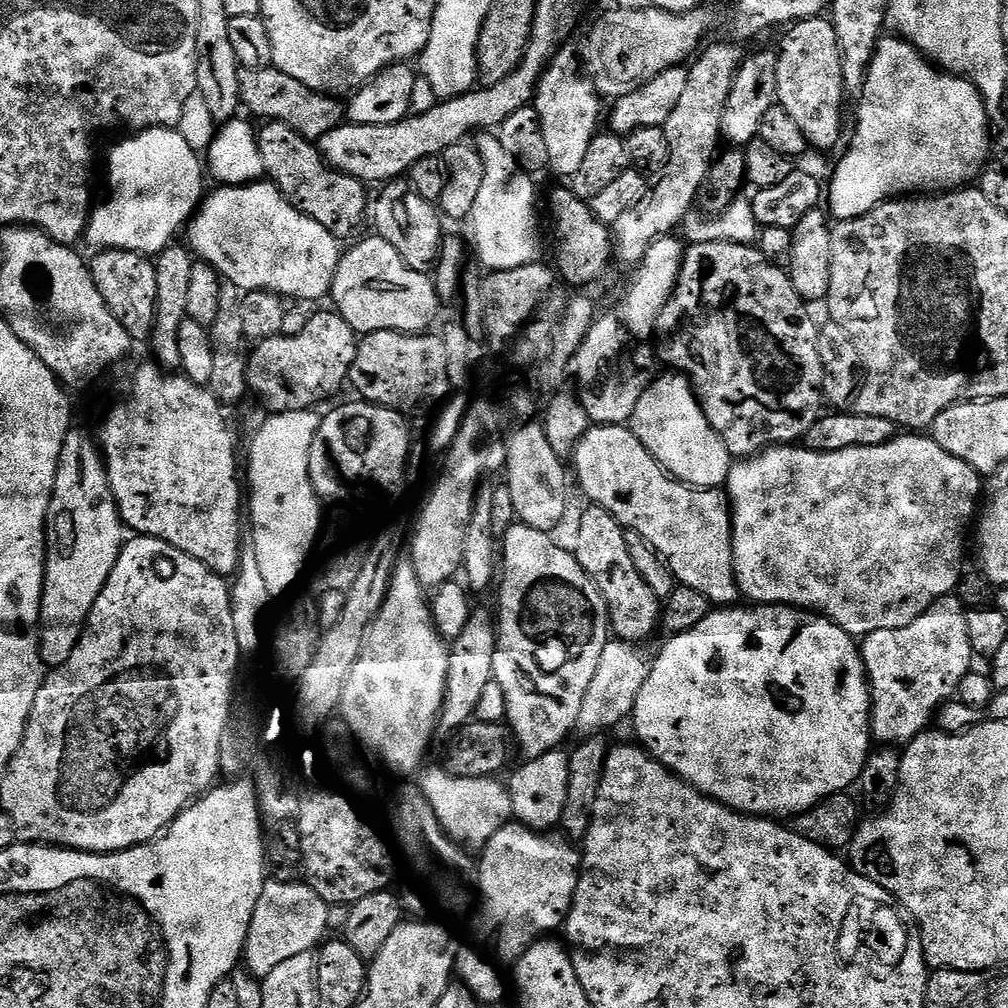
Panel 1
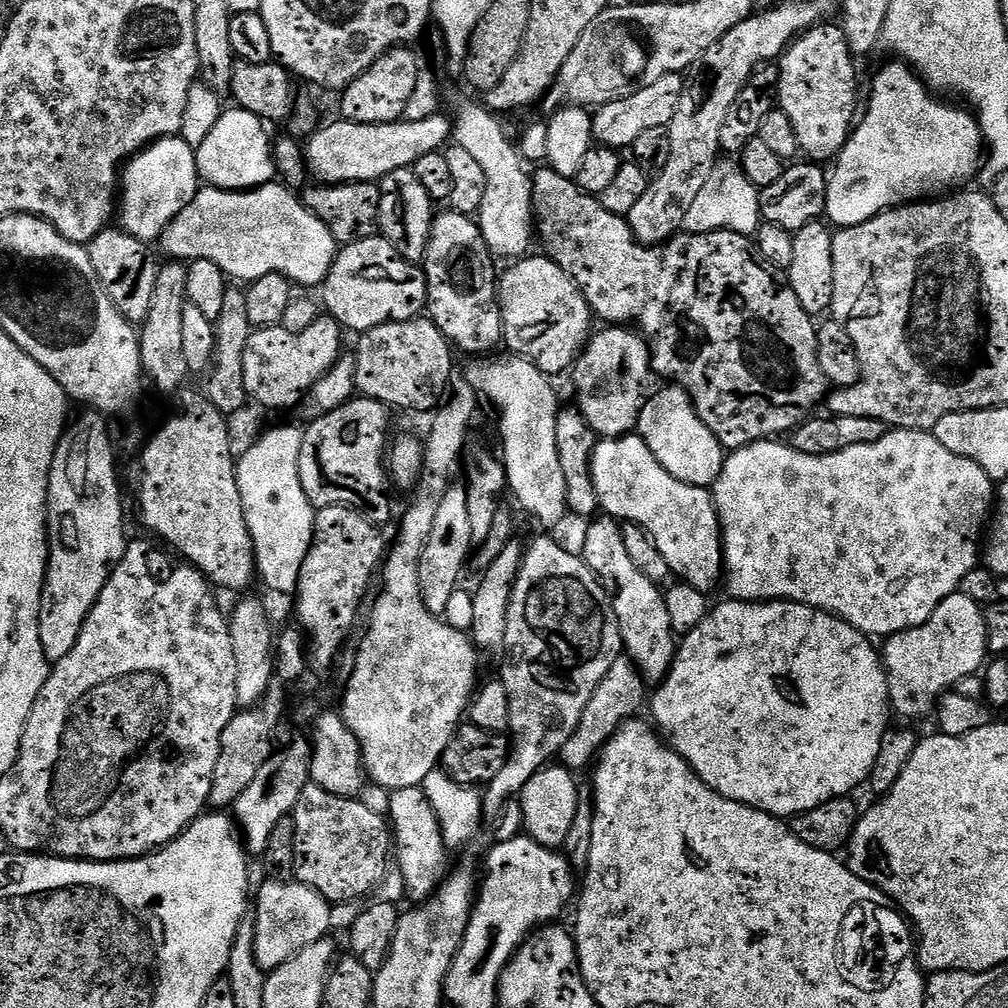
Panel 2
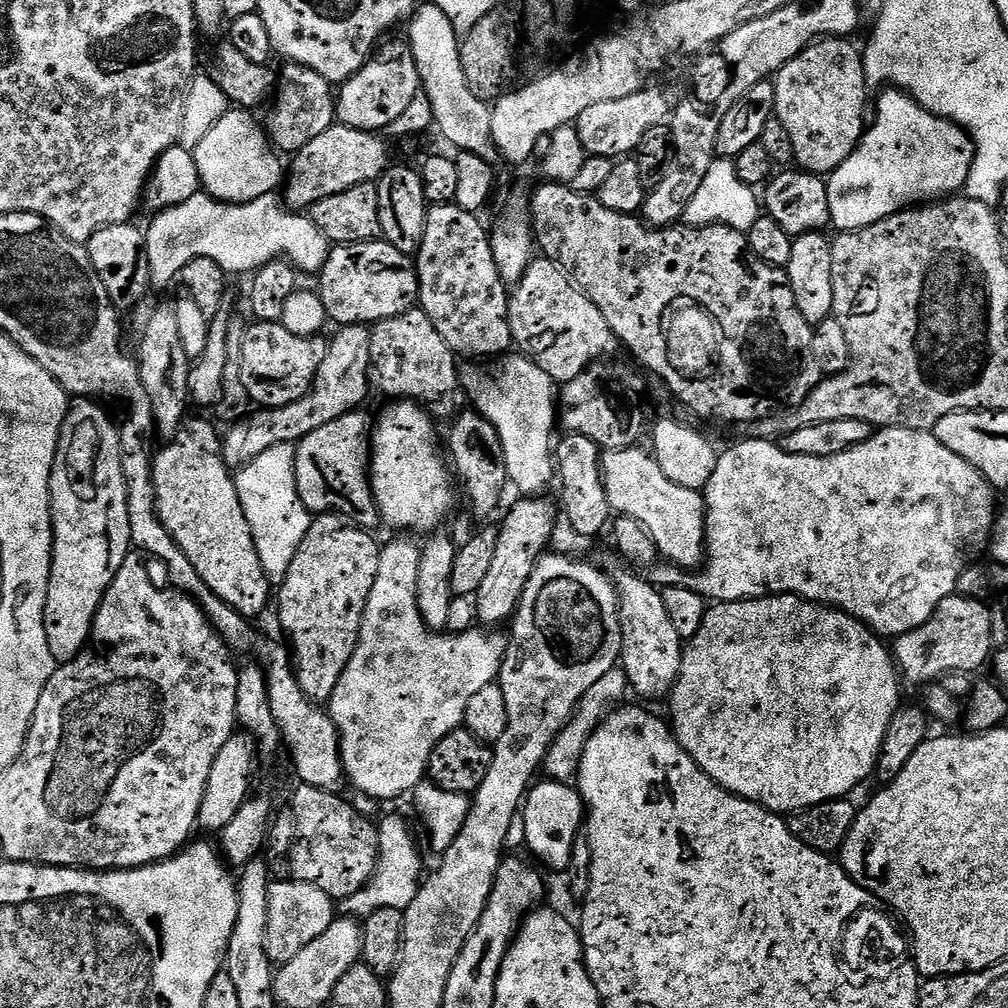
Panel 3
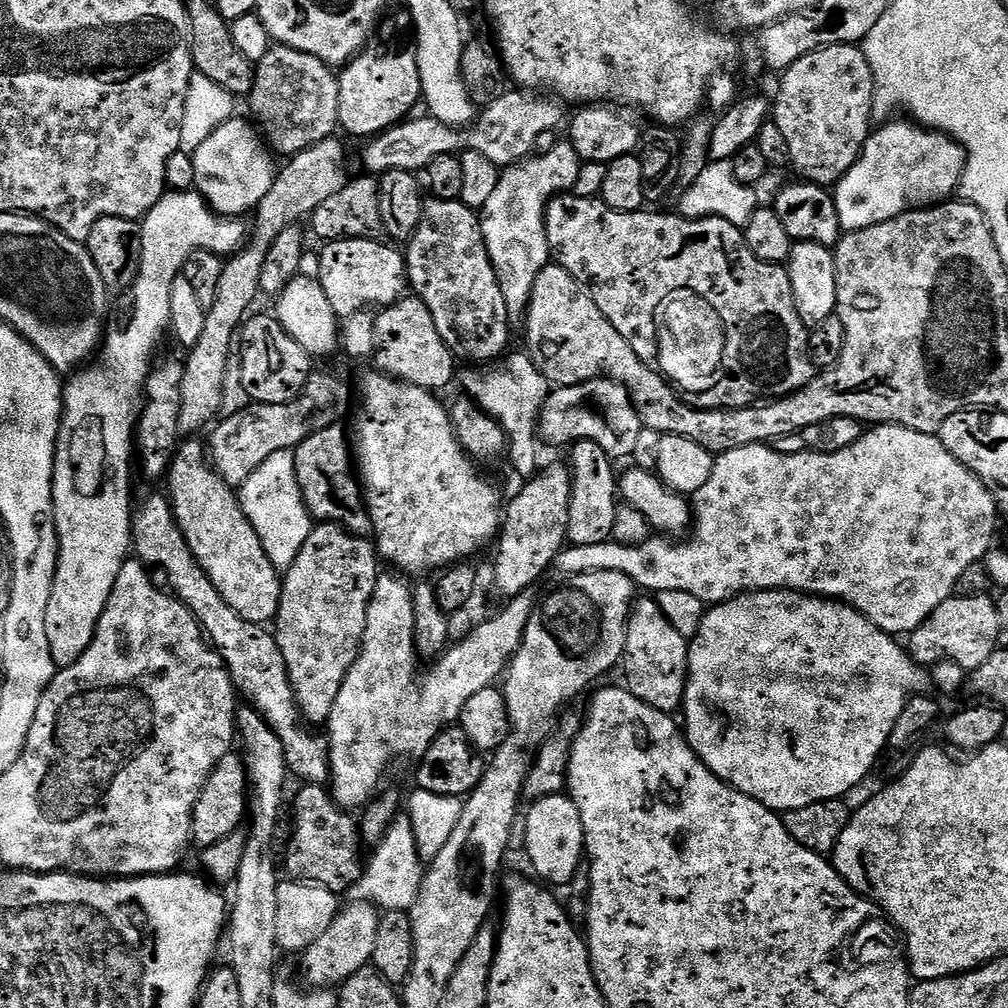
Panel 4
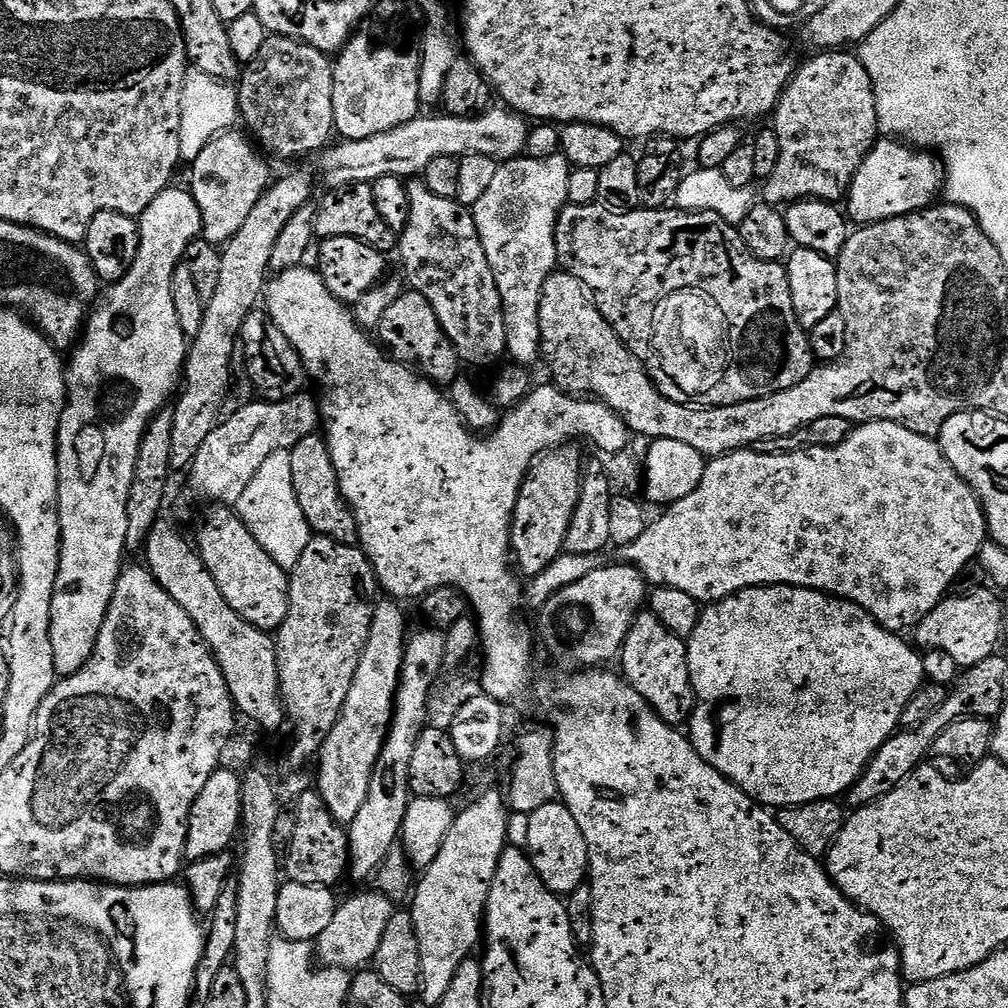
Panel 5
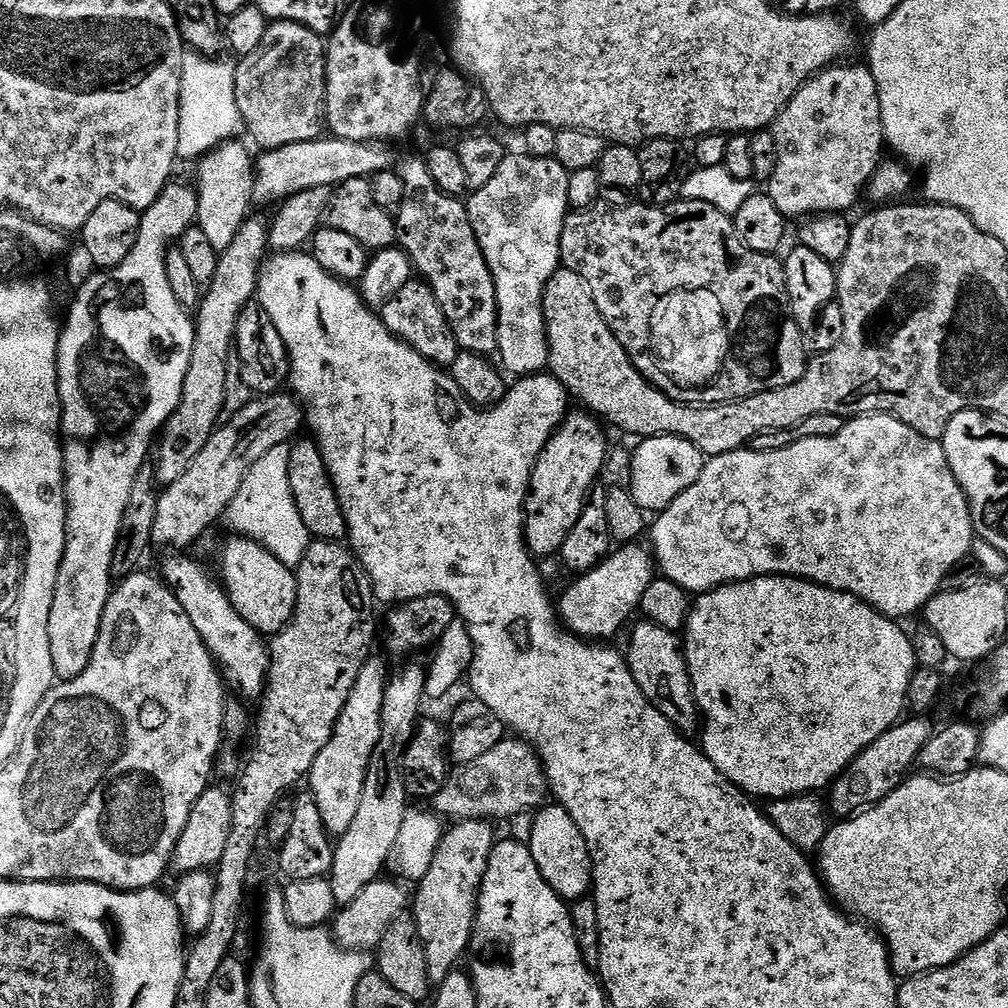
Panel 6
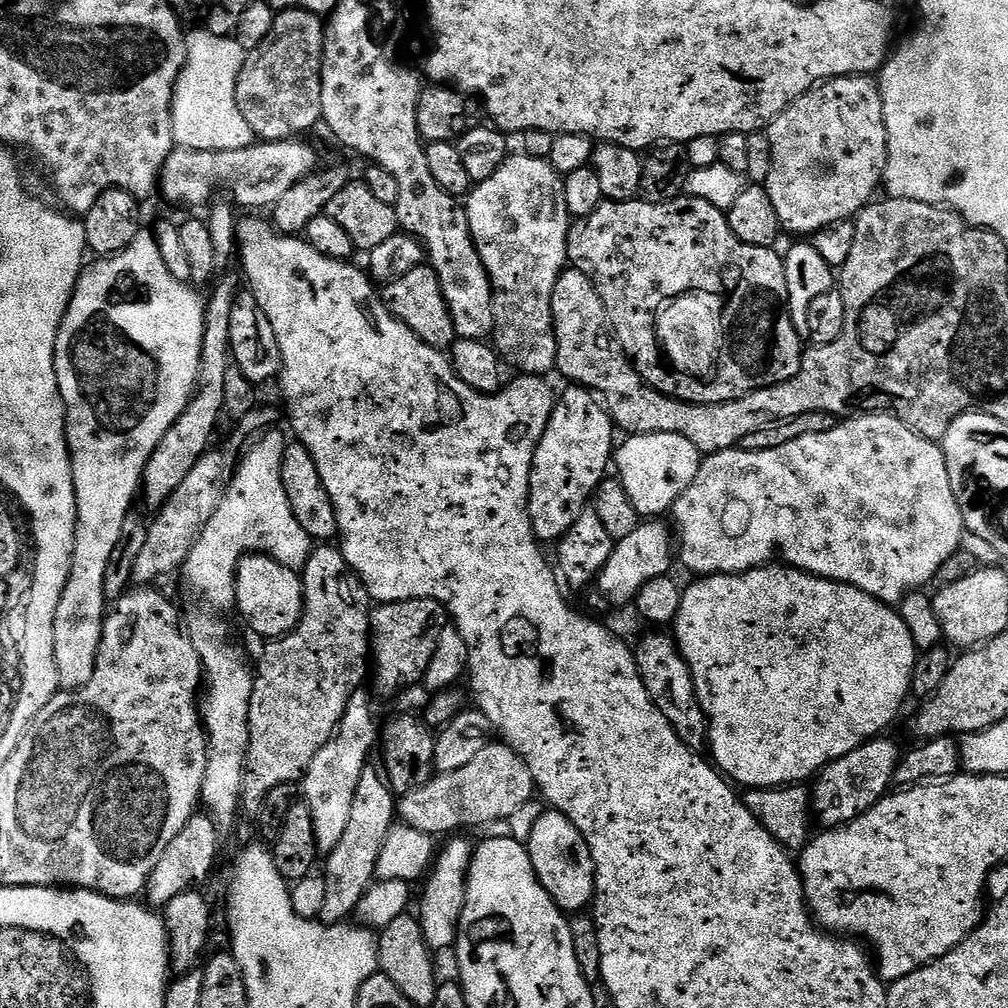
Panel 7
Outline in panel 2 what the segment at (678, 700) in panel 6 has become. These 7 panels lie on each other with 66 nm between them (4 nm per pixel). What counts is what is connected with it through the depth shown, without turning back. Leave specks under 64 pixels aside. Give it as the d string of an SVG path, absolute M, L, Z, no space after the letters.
M599 515L589 523L588 528L581 559L608 592L627 657L639 670L645 683L659 685L668 676L678 647L670 626L670 614L666 611L664 592L631 561L626 542L622 539L621 523L615 517Z

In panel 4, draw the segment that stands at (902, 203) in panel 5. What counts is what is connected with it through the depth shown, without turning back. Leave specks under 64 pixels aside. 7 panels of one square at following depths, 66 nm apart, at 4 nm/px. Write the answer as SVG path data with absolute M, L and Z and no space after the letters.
M904 120L898 121L897 124L881 123L869 135L854 166L850 166L848 173L834 186L838 218L845 233L866 230L866 226L878 226L878 222L890 222L890 218L898 218L907 212L916 212L919 208L943 204L957 195L968 157L964 148L944 132L925 130L915 122Z

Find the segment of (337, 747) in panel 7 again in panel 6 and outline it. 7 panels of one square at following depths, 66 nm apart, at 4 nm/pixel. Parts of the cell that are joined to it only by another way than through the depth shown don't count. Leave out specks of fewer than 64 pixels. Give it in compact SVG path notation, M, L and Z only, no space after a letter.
M369 658L362 666L358 682L354 682L354 690L350 690L350 698L346 698L346 706L338 718L334 734L330 742L326 742L322 754L318 754L310 773L310 791L318 802L318 814L322 814L322 822L328 835L333 838L346 834L346 830L350 830L350 825L354 823L354 814L362 803L366 770L374 754L374 746L378 746L382 698L390 671L382 661L376 659Z

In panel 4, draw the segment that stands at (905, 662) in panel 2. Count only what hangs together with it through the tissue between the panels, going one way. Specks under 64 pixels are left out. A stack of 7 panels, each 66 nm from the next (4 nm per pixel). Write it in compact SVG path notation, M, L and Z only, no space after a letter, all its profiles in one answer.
M953 595L922 626L918 626L907 637L906 647L913 660L921 666L931 666L949 660L958 662L966 670L982 666L990 654L994 654L1000 642L998 630L998 610L991 595L957 596Z

